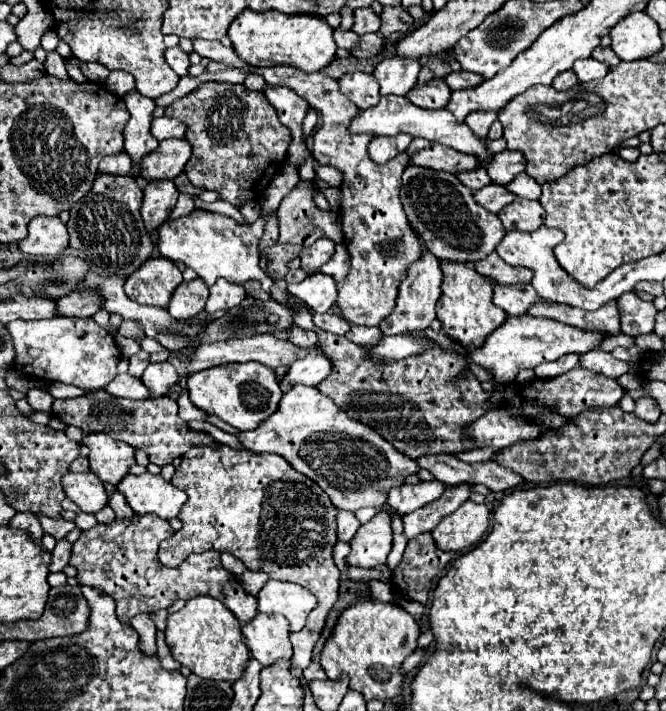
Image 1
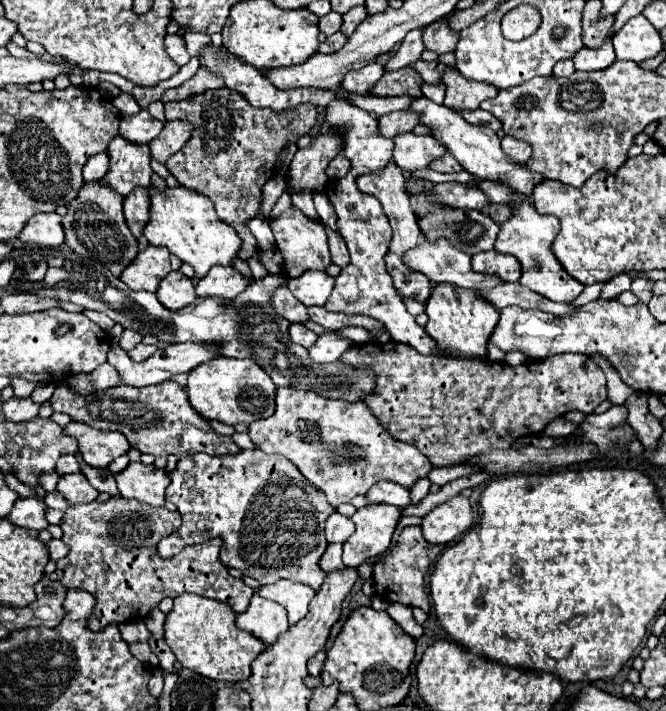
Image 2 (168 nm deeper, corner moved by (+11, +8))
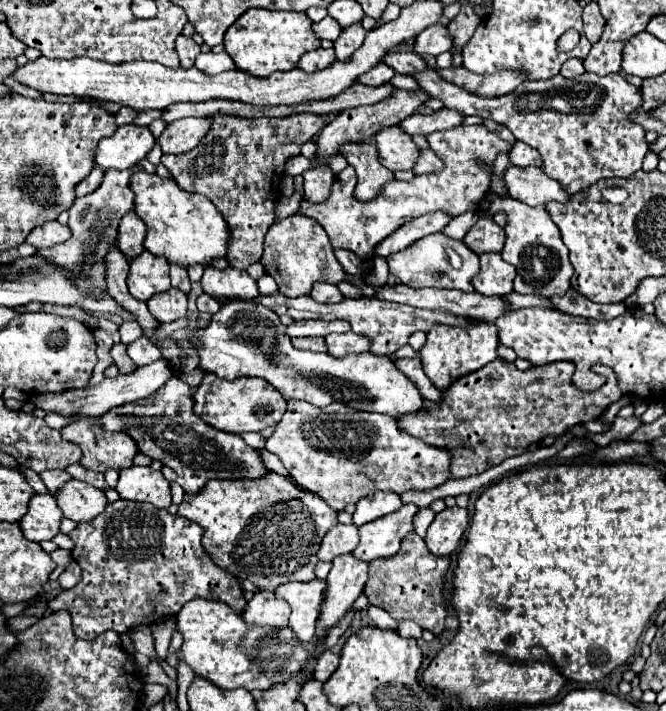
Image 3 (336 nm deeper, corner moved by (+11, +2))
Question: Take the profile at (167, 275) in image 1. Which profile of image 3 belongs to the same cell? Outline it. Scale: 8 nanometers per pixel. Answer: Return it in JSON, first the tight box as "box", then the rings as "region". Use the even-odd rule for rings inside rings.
{"box":[128,250,170,300],"region":[[[144,250],[138,258],[130,262],[128,272],[128,290],[138,300],[150,300],[158,292],[166,292],[170,288],[168,276],[168,260]]]}

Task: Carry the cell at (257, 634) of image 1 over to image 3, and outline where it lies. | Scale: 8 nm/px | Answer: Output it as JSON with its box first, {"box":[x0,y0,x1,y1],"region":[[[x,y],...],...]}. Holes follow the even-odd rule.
{"box":[242,590,290,626],"region":[[[258,590],[254,598],[248,602],[248,608],[242,612],[244,620],[248,624],[260,624],[260,626],[288,626],[288,616],[290,616],[290,606],[282,600],[276,598],[274,592],[268,590]]]}

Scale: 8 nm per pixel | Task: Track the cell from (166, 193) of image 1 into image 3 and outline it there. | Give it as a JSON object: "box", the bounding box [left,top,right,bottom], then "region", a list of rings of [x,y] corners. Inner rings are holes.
{"box":[118,210,146,260],"region":[[[130,210],[118,228],[118,250],[128,258],[134,260],[144,252],[144,236],[146,236],[146,226],[140,222],[140,218]]]}

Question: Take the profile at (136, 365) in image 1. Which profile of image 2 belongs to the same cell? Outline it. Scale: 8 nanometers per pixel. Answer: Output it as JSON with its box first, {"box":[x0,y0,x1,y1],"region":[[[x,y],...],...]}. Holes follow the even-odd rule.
{"box":[120,330,142,352],"region":[[[124,330],[124,334],[122,334],[122,338],[120,338],[120,348],[124,350],[124,352],[130,352],[136,344],[140,344],[142,342],[142,336],[138,334],[138,332],[132,332],[132,330]]]}

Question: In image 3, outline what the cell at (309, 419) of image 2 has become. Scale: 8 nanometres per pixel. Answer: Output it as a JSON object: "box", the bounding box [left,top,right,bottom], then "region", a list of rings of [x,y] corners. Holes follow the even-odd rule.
{"box":[266,400,450,512],"region":[[[288,400],[288,410],[278,422],[274,434],[266,442],[266,450],[276,454],[292,478],[320,496],[336,512],[344,510],[346,504],[356,504],[360,498],[374,492],[396,492],[406,490],[430,490],[444,484],[450,478],[450,454],[444,448],[426,444],[408,432],[400,430],[398,420],[384,414],[356,412],[350,406],[312,406],[304,400]]]}

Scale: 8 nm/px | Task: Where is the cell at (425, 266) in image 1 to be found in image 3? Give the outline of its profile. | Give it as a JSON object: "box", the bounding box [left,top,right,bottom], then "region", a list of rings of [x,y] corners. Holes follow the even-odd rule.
{"box":[342,142,394,200],"region":[[[356,142],[352,146],[344,146],[342,154],[350,166],[356,168],[358,174],[358,184],[356,184],[356,198],[360,200],[372,200],[376,198],[378,190],[382,188],[384,182],[394,180],[394,174],[388,172],[376,158],[376,146],[374,142]]]}

